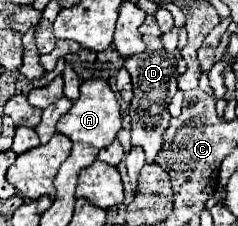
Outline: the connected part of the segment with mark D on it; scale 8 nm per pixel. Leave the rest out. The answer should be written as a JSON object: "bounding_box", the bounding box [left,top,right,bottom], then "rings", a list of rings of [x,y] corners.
{"bounding_box":[124,50,178,164],"rings":[[[144,50],[140,54],[124,58],[124,66],[130,72],[134,86],[134,98],[128,110],[132,118],[132,146],[142,146],[146,152],[146,162],[154,164],[162,150],[164,134],[172,118],[168,112],[168,104],[176,94],[176,80],[178,80],[176,58],[166,50]]]}

